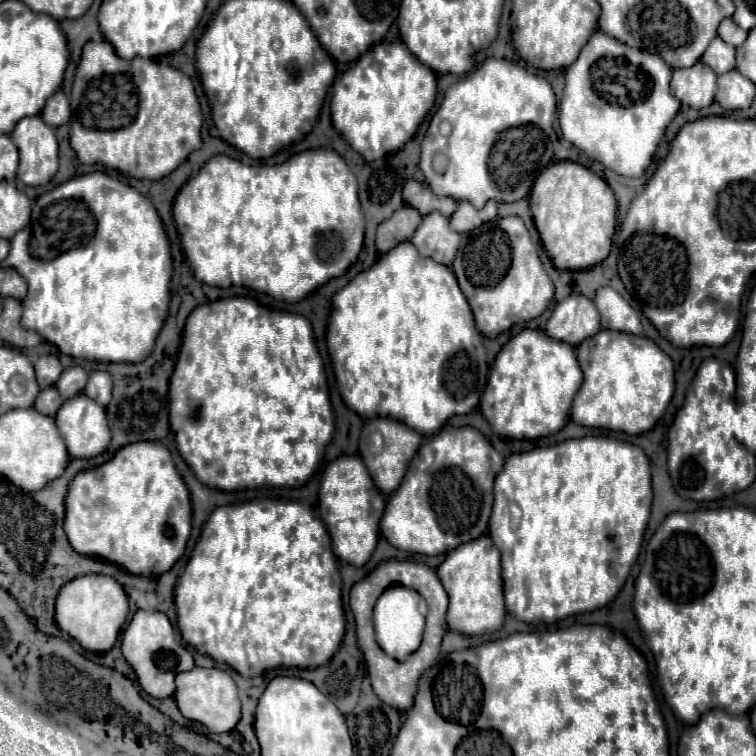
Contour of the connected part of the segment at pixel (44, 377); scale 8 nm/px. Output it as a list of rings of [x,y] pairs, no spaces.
[[[43,355],[35,363],[35,373],[37,373],[37,383],[41,389],[53,387],[61,375],[63,367],[55,355]]]

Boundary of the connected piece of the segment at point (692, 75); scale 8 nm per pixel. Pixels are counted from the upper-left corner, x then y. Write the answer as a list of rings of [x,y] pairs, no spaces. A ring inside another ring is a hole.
[[[695,63],[687,69],[675,69],[671,79],[673,95],[691,109],[705,109],[713,103],[717,75],[705,63]]]

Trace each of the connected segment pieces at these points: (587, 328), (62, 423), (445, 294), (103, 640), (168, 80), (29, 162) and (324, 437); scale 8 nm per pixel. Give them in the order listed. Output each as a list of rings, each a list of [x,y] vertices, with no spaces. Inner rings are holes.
[[[569,295],[557,303],[547,321],[547,335],[569,343],[571,347],[577,347],[599,329],[599,311],[585,295]]]
[[[83,393],[67,399],[55,419],[71,457],[97,457],[111,441],[105,407],[99,407]]]
[[[409,241],[399,243],[397,247],[393,247],[371,269],[361,271],[341,291],[335,293],[335,297],[333,297],[333,309],[331,309],[331,319],[329,319],[329,327],[327,327],[327,349],[329,349],[331,361],[333,361],[333,369],[337,373],[337,385],[339,385],[341,397],[343,397],[343,401],[345,401],[345,405],[349,409],[353,409],[355,413],[365,415],[365,417],[387,415],[387,417],[399,419],[401,423],[407,423],[407,427],[419,431],[425,437],[432,436],[437,431],[440,431],[451,417],[471,413],[479,405],[479,399],[483,395],[483,389],[485,389],[487,377],[489,377],[487,355],[485,355],[485,347],[483,347],[483,335],[475,329],[471,307],[469,307],[465,295],[461,293],[451,267],[441,265],[441,263],[435,263],[433,259],[427,259],[427,257],[419,255],[415,251],[415,245],[409,243]]]
[[[95,573],[81,575],[65,583],[55,605],[55,621],[59,629],[69,633],[87,651],[109,651],[119,637],[123,623],[127,621],[127,613],[129,607],[123,587],[113,577]]]
[[[89,41],[85,47],[83,47],[83,55],[81,55],[81,63],[79,63],[79,67],[77,67],[77,73],[75,73],[71,93],[70,93],[70,105],[73,109],[73,113],[77,115],[77,117],[89,117],[89,119],[93,119],[95,121],[95,125],[99,127],[99,129],[117,129],[117,131],[99,131],[99,129],[87,129],[87,127],[83,127],[79,121],[73,121],[71,123],[71,147],[75,149],[75,153],[77,153],[77,157],[79,157],[79,161],[81,163],[101,163],[101,165],[105,165],[105,167],[111,167],[111,169],[117,169],[117,171],[121,171],[121,173],[125,173],[125,175],[131,175],[131,177],[137,177],[137,179],[163,179],[163,177],[167,177],[169,173],[173,173],[187,157],[189,157],[189,153],[191,151],[197,151],[199,147],[201,147],[201,125],[203,125],[203,115],[201,115],[201,107],[199,107],[199,101],[197,101],[197,95],[195,95],[195,89],[193,89],[193,83],[191,83],[191,79],[183,73],[183,71],[179,71],[179,69],[173,69],[173,67],[169,67],[167,63],[161,63],[161,61],[157,59],[141,59],[141,57],[135,57],[135,59],[131,59],[131,61],[125,61],[125,59],[119,59],[117,55],[115,55],[115,51],[113,51],[113,47],[111,47],[111,43],[107,43],[107,41],[101,41],[101,43],[95,43],[95,41]],[[115,73],[127,73],[127,75],[131,75],[133,77],[133,83],[137,85],[137,89],[139,89],[139,113],[137,113],[137,117],[135,117],[135,121],[133,121],[133,125],[129,125],[129,127],[125,127],[125,129],[117,129],[117,127],[123,127],[123,123],[125,121],[131,121],[133,119],[133,113],[135,113],[135,101],[131,99],[131,103],[129,101],[123,101],[121,105],[119,105],[119,109],[117,107],[99,107],[101,111],[97,111],[97,107],[95,107],[95,101],[93,101],[93,89],[91,89],[91,81],[95,81],[95,79],[99,79],[99,75],[115,75]]]
[[[39,115],[23,117],[15,125],[11,139],[19,149],[17,179],[29,187],[47,185],[59,167],[55,129],[47,127]]]
[[[229,297],[229,299],[219,299],[219,301],[211,301],[211,303],[195,307],[191,311],[191,315],[187,317],[183,345],[181,345],[179,359],[177,359],[177,365],[175,365],[175,371],[171,377],[171,385],[169,385],[169,421],[171,421],[171,431],[175,435],[175,443],[177,443],[181,457],[193,469],[193,473],[197,475],[197,479],[203,485],[221,489],[221,491],[257,489],[263,485],[301,487],[319,468],[325,447],[329,445],[329,441],[333,437],[333,427],[335,427],[333,409],[329,403],[327,381],[325,381],[325,373],[323,373],[323,361],[315,347],[309,319],[303,315],[297,315],[297,313],[281,313],[281,311],[267,309],[249,297]]]

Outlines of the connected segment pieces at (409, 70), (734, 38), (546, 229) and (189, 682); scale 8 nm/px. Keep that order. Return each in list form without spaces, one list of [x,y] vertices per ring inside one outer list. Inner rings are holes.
[[[379,43],[361,55],[331,85],[331,121],[367,161],[399,151],[435,105],[437,77],[403,43]]]
[[[723,19],[721,25],[719,25],[719,37],[725,43],[731,43],[733,47],[739,47],[747,39],[747,31],[743,31],[741,27],[737,27],[733,23],[733,19]]]
[[[573,161],[551,163],[535,179],[529,203],[543,247],[557,271],[581,271],[607,259],[615,233],[617,201],[599,175]]]
[[[195,667],[193,671],[179,673],[175,683],[177,683],[177,691],[173,697],[175,697],[183,717],[203,723],[205,727],[211,729],[211,733],[227,733],[239,723],[241,701],[239,701],[237,685],[227,671],[217,669],[217,667],[213,667],[213,669]]]

